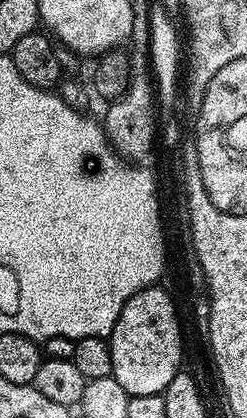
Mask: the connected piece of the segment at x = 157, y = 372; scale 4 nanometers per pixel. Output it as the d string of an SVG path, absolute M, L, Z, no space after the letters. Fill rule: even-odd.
M147 290L147 294L133 296L130 304L125 304L123 318L117 319L113 332L109 336L109 345L113 356L113 377L127 394L137 396L162 394L169 380L173 380L173 376L180 373L179 361L183 358L183 330L179 327L180 311L171 313L171 309L175 306L177 302L173 300L167 302L167 298L159 294L159 290Z

